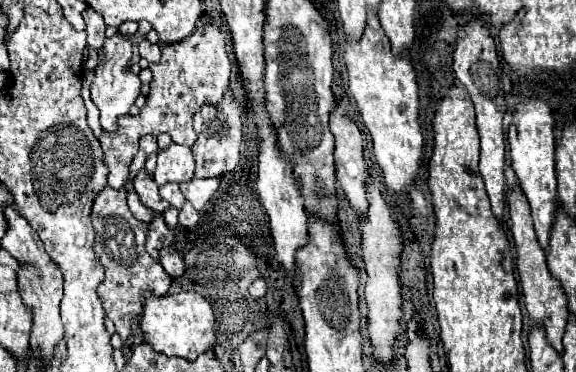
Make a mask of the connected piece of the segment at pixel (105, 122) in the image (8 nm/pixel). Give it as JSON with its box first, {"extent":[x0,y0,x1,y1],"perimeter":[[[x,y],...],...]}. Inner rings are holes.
{"extent":[91,33,141,131],"perimeter":[[[117,33],[111,39],[105,39],[103,43],[105,49],[105,63],[99,65],[99,69],[95,69],[95,79],[91,85],[91,99],[97,105],[97,109],[101,111],[101,127],[103,131],[117,131],[119,129],[119,117],[127,115],[129,109],[135,105],[135,99],[141,93],[141,81],[137,75],[133,75],[129,71],[129,59],[131,59],[131,41]]]}

